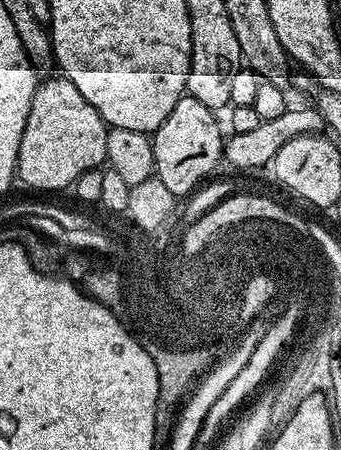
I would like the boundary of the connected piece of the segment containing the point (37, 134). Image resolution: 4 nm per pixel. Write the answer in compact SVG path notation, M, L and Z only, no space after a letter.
M56 76L47 78L38 83L33 96L35 110L31 110L31 122L27 122L27 134L23 134L23 147L19 153L19 166L21 167L21 178L27 178L31 186L41 186L45 192L52 190L63 190L74 187L76 180L85 172L100 169L107 161L107 132L108 125L103 117L73 88L69 79Z

